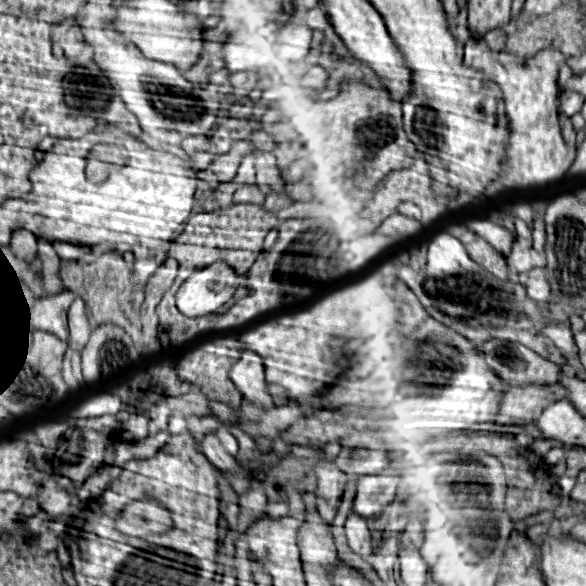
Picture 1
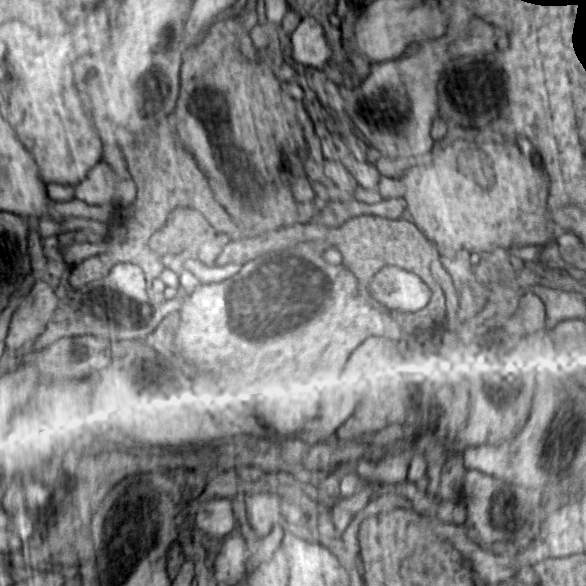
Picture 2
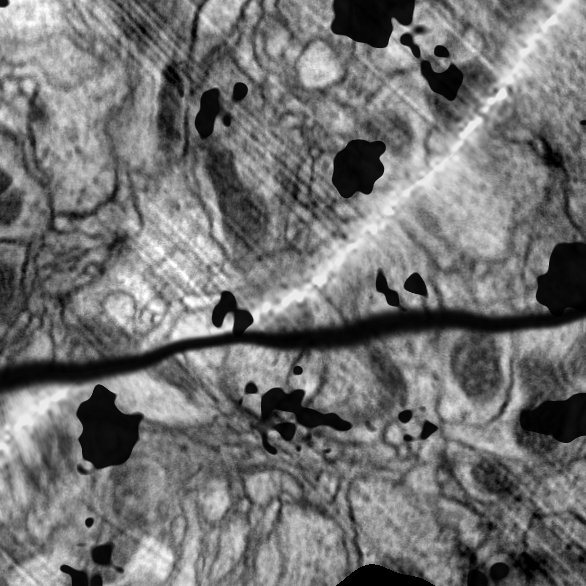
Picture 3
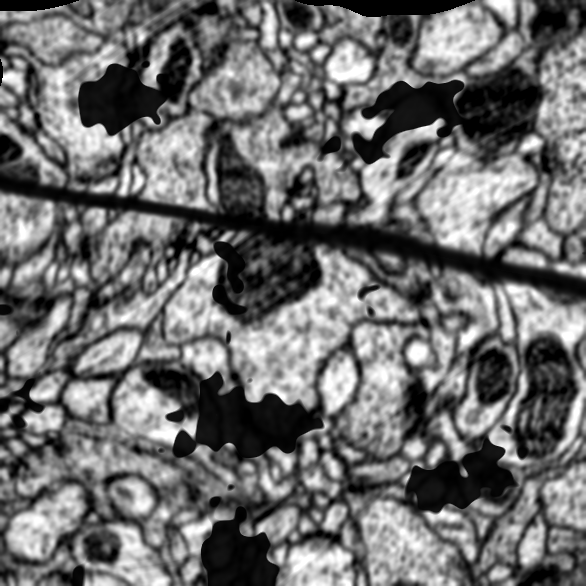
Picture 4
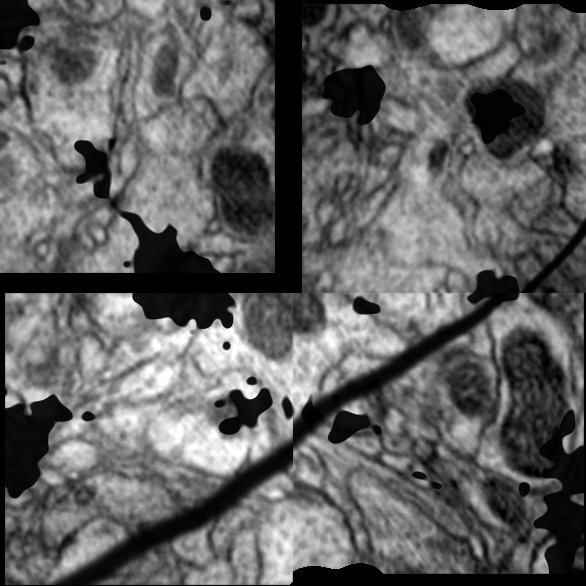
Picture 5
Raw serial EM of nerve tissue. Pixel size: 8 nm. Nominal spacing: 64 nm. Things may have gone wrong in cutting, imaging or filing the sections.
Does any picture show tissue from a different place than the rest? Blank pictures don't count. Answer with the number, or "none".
none

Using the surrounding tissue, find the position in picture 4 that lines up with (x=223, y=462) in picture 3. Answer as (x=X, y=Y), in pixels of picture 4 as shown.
(x=231, y=497)

